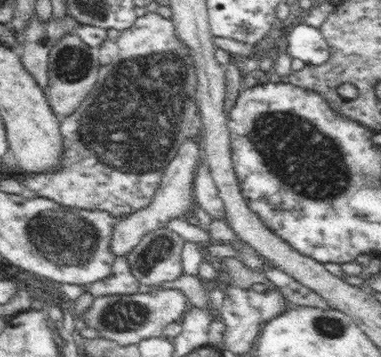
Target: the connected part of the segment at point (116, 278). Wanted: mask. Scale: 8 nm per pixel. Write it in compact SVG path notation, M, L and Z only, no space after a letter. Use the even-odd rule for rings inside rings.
M125 256L117 257L112 263L110 276L87 289L91 295L128 295L142 290L142 285L132 274Z

